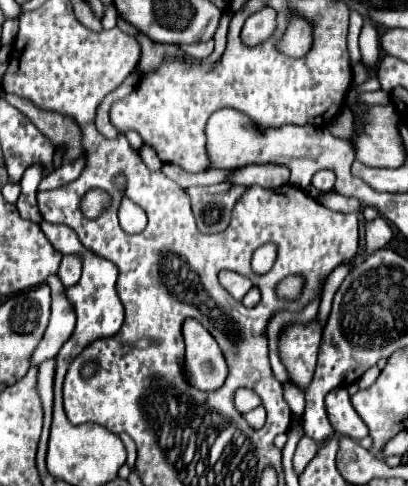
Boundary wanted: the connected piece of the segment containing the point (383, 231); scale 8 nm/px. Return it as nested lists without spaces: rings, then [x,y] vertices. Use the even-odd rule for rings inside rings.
[[[379,216],[377,220],[373,220],[373,222],[369,222],[367,226],[365,226],[365,240],[367,240],[367,250],[365,250],[365,254],[369,254],[369,252],[373,252],[373,250],[377,250],[377,248],[385,248],[387,246],[387,242],[391,240],[391,228],[389,228],[389,224],[387,224],[387,220],[383,218],[383,216]]]

